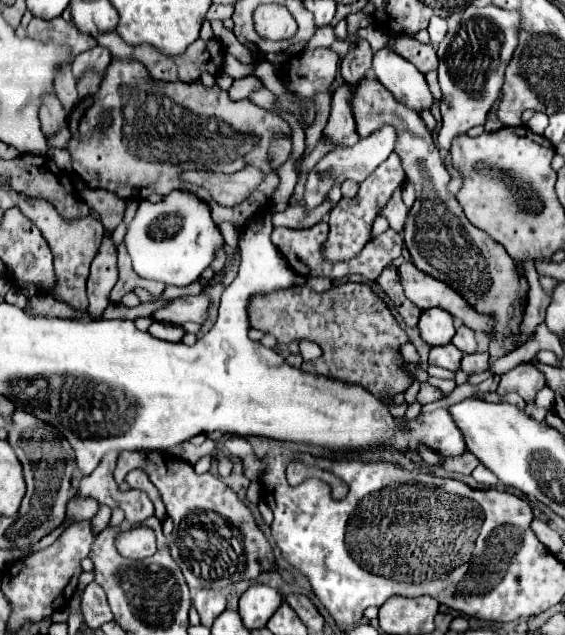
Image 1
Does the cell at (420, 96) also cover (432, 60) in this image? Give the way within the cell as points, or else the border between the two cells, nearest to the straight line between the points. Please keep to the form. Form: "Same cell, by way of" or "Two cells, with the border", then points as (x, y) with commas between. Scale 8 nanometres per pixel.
Two cells, with the border (387, 46), (390, 51), (413, 63), (420, 73), (425, 74)

